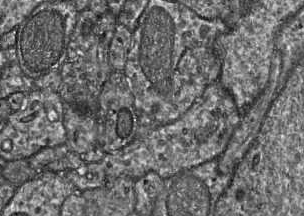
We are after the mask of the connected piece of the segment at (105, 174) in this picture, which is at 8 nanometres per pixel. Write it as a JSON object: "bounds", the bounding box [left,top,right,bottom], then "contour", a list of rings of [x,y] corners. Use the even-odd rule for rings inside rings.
{"bounds":[62,81,242,192],"contour":[[[217,81],[207,86],[203,95],[177,120],[158,126],[144,137],[135,138],[114,153],[105,153],[98,162],[67,170],[62,175],[73,183],[78,192],[101,188],[119,177],[136,180],[149,171],[167,179],[218,158],[226,149],[241,116],[242,112],[238,110],[232,95]]]}

